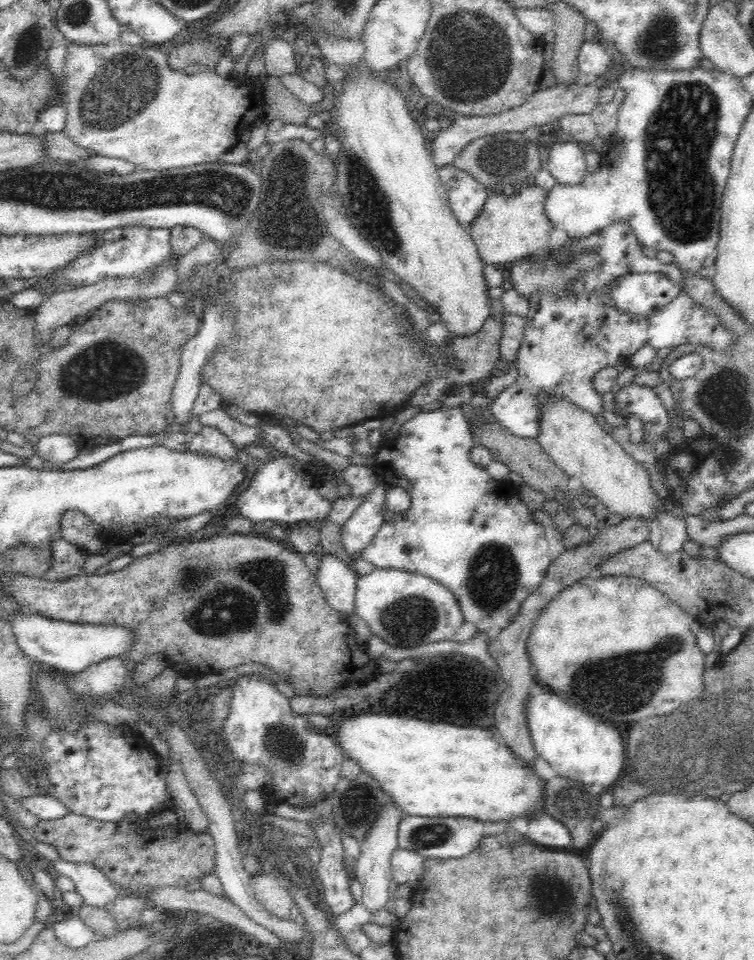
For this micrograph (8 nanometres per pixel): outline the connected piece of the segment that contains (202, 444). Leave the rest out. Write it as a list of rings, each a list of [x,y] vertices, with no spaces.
[[[204,426],[200,434],[193,436],[186,451],[191,453],[211,452],[220,459],[228,460],[235,458],[238,449],[240,448],[228,441],[228,438],[218,428]]]

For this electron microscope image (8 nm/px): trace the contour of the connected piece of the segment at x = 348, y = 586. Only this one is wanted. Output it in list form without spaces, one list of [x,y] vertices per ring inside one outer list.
[[[317,550],[318,566],[314,571],[316,586],[327,603],[338,612],[354,612],[354,594],[359,575],[353,566],[330,552]]]

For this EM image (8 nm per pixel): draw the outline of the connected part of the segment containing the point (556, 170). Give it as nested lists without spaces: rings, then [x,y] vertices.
[[[561,139],[551,145],[546,168],[560,185],[580,184],[587,175],[585,148],[572,140]]]

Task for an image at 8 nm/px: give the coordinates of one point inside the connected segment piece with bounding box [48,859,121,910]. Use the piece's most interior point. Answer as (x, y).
(96, 890)

